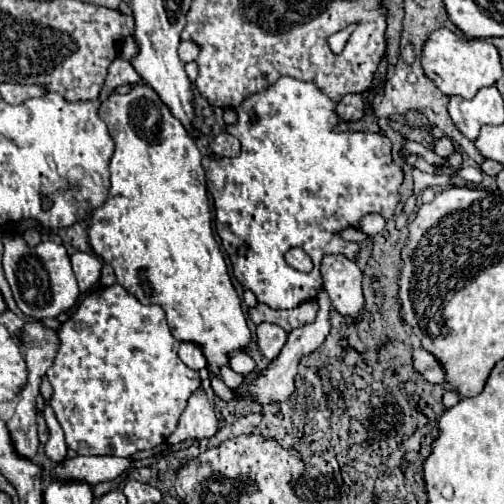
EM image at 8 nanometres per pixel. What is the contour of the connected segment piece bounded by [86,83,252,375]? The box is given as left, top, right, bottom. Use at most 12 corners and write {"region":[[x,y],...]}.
{"region":[[146,83],[116,147],[90,247],[218,375],[252,335],[202,153]]}

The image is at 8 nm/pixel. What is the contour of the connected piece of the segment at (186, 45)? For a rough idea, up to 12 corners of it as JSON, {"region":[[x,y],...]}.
{"region":[[182,41],[178,55],[184,63],[198,57],[194,41]]}

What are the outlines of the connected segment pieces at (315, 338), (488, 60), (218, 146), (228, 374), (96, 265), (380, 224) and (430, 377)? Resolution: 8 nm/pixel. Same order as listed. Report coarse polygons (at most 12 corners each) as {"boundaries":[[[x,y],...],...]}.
{"boundaries":[[[318,289],[316,321],[294,329],[258,377],[244,383],[258,405],[292,397],[296,367],[330,333],[330,299]],[[446,27],[422,51],[428,79],[448,97],[472,99],[502,77],[484,39]],[[230,133],[212,139],[210,149],[222,157],[238,157],[240,141]],[[222,367],[220,379],[230,389],[244,383],[244,377],[230,367]],[[76,251],[72,267],[80,291],[86,293],[100,279],[100,259]],[[364,215],[358,229],[382,231],[384,219],[380,215]],[[414,349],[414,367],[430,383],[444,383],[442,363]]]}

